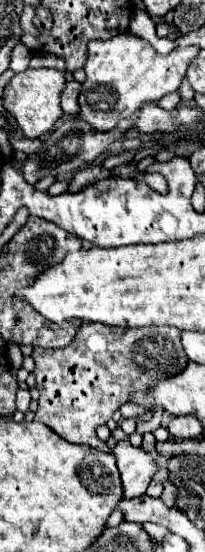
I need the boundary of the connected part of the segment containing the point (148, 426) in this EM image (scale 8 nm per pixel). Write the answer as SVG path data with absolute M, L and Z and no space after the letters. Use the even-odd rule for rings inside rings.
M155 410L153 412L153 418L149 421L138 421L136 425L136 432L145 434L152 432L161 424L161 416L163 416L163 410Z

